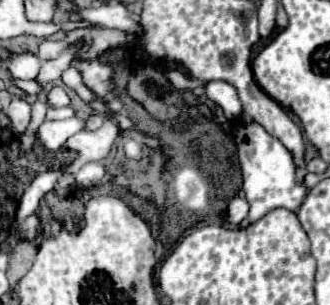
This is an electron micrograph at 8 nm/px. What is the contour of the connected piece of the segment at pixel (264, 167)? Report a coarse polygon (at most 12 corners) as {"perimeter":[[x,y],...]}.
{"perimeter":[[236,121],[248,219],[296,211],[294,155],[260,123]]}

